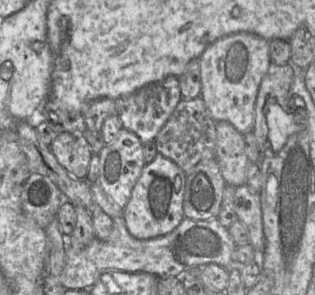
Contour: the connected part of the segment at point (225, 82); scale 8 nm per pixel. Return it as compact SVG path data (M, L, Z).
M252 33L228 35L210 44L199 57L199 65L200 97L212 118L229 122L243 135L252 132L259 86L271 63L269 41Z

